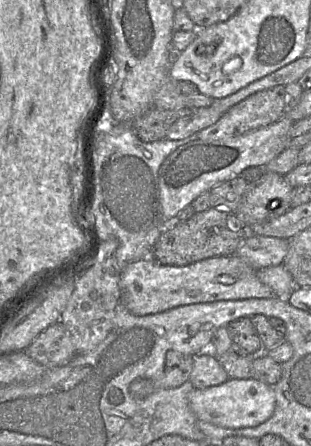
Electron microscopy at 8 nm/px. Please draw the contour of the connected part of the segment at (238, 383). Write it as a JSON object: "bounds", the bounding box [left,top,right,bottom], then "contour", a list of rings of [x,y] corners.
{"bounds":[189,378,275,429],"contour":[[[253,378],[228,379],[218,386],[195,388],[190,393],[189,405],[199,421],[231,429],[255,427],[273,415],[275,393],[271,386]]]}

